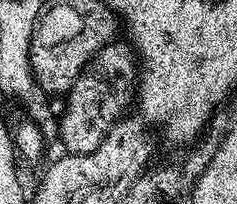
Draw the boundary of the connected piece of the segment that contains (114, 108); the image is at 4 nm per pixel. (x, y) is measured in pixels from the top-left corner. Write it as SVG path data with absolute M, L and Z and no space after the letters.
M117 42L106 43L104 49L91 57L64 96L65 108L61 111L57 131L61 134L64 150L70 155L86 155L94 151L105 140L114 123L126 114L125 105L128 101L130 103L135 91L135 59L128 42Z

